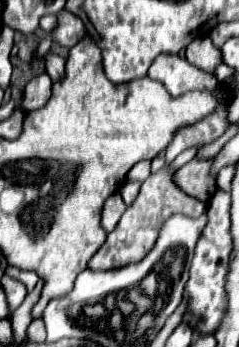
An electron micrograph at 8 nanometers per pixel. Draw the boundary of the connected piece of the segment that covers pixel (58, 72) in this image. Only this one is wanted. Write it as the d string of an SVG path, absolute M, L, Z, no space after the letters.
M53 52L43 54L43 60L45 60L45 70L47 70L47 74L51 76L51 80L53 80L53 82L61 80L61 76L63 76L63 72L65 72L65 60L63 60L61 56L53 54Z

